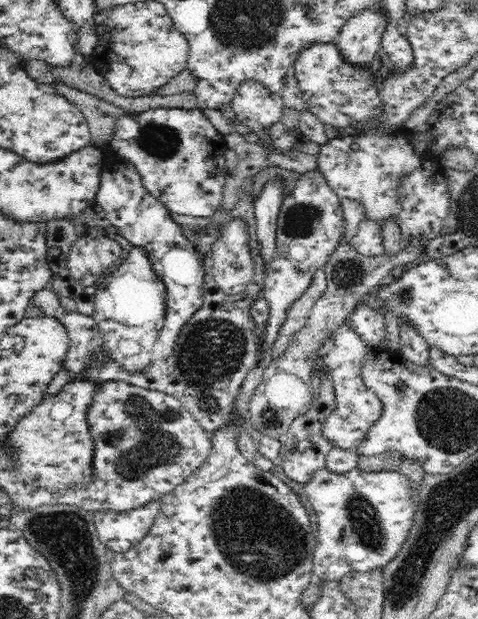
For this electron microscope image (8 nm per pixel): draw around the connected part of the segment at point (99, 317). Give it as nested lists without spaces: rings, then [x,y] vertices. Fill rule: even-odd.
[[[134,245],[126,259],[115,272],[93,288],[96,292],[96,309],[92,318],[96,320],[104,347],[110,359],[127,374],[139,374],[156,361],[153,347],[163,328],[166,317],[166,286],[156,273],[147,249]]]

